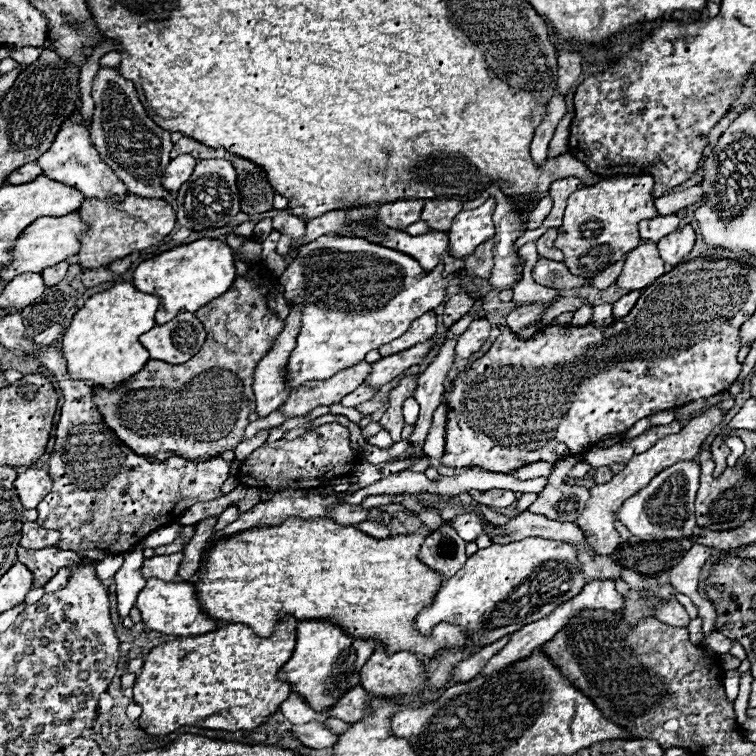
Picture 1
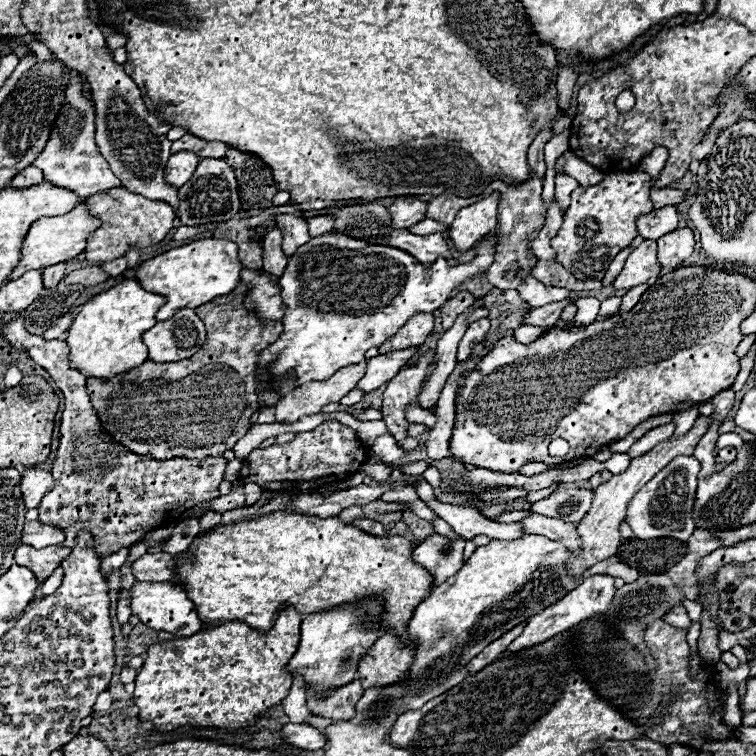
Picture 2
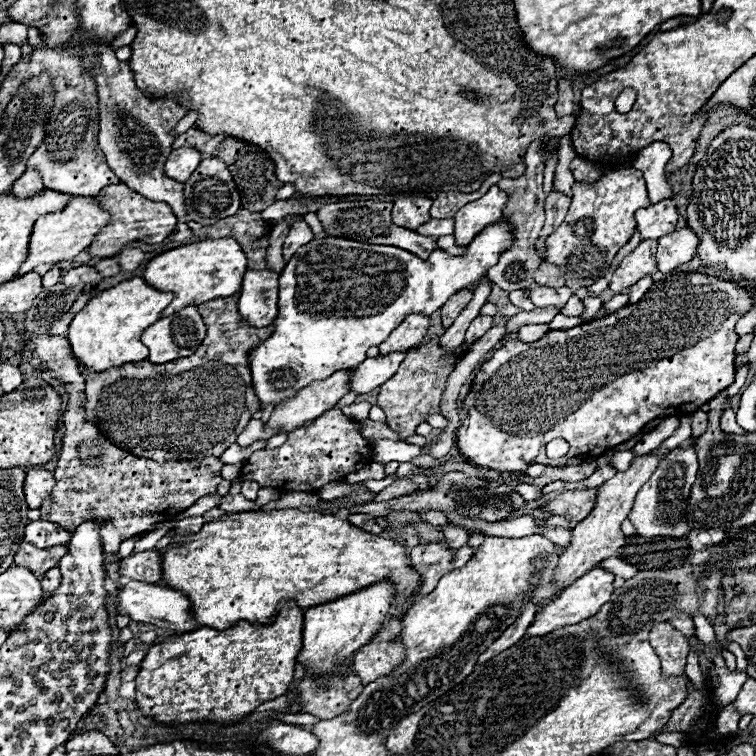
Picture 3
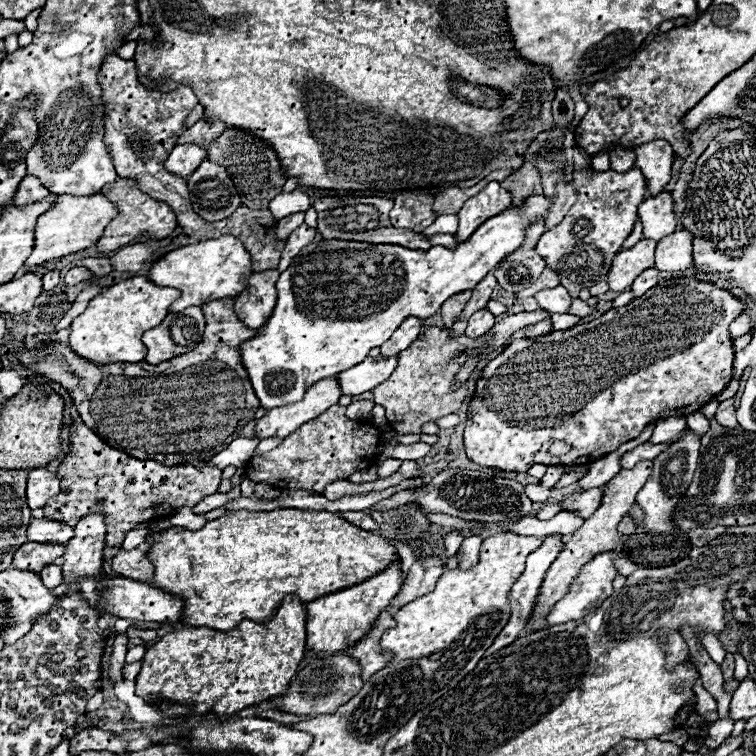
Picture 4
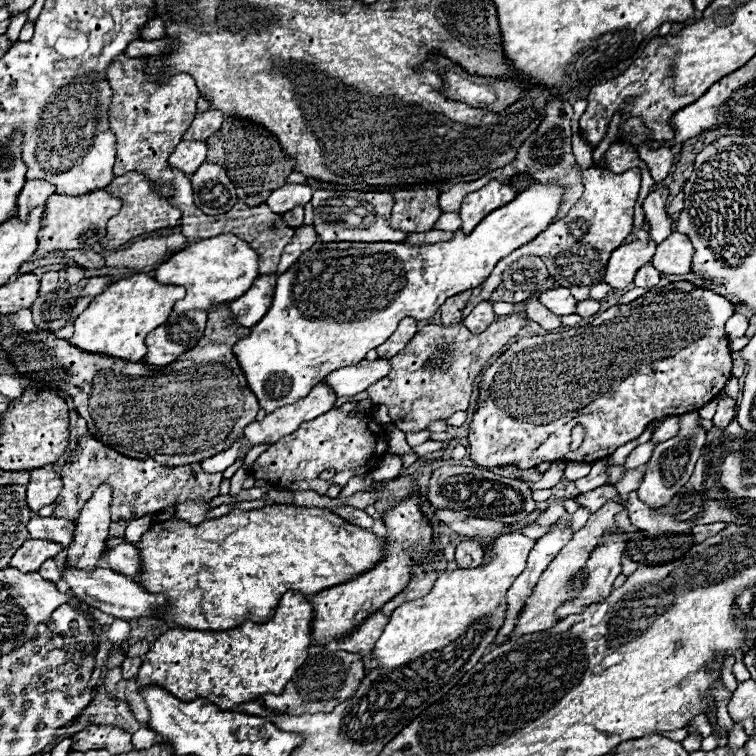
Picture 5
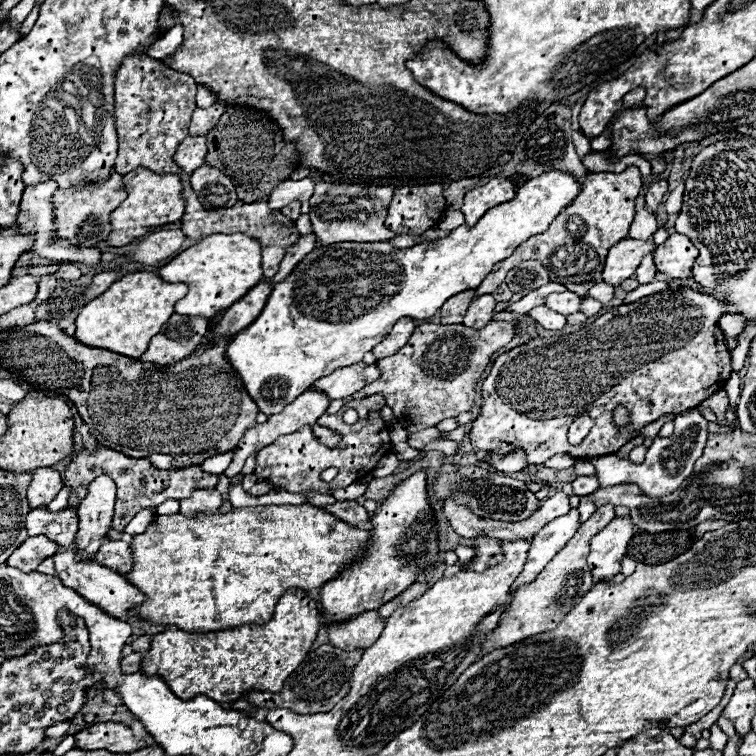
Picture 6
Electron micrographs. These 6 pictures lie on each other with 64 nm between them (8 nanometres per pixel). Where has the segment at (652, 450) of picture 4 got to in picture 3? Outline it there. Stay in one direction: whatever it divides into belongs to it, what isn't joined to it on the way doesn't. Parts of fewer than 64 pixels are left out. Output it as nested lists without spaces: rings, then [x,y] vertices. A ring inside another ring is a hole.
[[[632,450],[616,452],[616,454],[614,454],[614,458],[612,458],[612,466],[614,466],[616,470],[628,470],[634,458],[636,458],[636,454],[634,454]]]

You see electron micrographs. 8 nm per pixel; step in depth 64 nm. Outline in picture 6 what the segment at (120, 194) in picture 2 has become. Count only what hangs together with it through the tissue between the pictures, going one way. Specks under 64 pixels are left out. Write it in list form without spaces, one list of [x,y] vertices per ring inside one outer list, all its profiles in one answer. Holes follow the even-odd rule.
[[[138,166],[132,172],[124,174],[124,186],[128,190],[128,198],[110,216],[112,232],[108,236],[108,246],[126,246],[132,240],[144,236],[146,232],[162,224],[178,222],[182,218],[186,200],[182,196],[184,186],[182,186],[180,174],[158,174],[144,166]]]

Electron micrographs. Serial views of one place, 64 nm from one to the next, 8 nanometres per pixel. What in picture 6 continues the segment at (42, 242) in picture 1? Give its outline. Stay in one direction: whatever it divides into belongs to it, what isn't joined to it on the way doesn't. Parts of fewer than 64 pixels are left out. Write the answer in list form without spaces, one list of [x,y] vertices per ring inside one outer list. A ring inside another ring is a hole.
[[[112,168],[108,180],[104,182],[92,182],[84,184],[82,188],[66,188],[54,192],[54,214],[56,214],[56,234],[60,238],[68,238],[76,246],[96,246],[98,242],[106,240],[112,226],[110,226],[110,214],[120,206],[120,200],[124,200],[126,190],[122,184],[122,176]]]

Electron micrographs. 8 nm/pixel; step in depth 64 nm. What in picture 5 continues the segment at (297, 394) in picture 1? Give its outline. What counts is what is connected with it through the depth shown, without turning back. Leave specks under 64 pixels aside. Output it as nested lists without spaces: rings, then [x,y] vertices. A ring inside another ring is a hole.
[[[316,384],[306,398],[270,412],[262,422],[256,420],[248,424],[248,428],[244,428],[244,442],[250,446],[274,444],[276,440],[296,432],[300,424],[326,414],[334,406],[334,400],[336,396],[332,396],[324,384]]]

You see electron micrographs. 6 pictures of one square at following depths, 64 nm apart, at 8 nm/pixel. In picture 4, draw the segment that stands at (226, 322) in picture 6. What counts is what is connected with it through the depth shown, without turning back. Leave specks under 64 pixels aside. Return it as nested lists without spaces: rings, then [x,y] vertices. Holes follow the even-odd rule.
[[[276,270],[254,272],[248,280],[248,288],[234,300],[236,316],[252,330],[256,330],[272,314],[276,306]]]

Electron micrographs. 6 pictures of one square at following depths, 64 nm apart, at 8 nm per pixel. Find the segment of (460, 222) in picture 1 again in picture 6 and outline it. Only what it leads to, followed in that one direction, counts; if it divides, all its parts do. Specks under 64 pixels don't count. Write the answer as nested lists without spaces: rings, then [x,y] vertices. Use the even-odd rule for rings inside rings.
[[[492,178],[488,184],[472,188],[464,196],[464,206],[462,212],[466,216],[466,224],[476,224],[488,208],[512,200],[516,196],[516,186],[508,178]]]

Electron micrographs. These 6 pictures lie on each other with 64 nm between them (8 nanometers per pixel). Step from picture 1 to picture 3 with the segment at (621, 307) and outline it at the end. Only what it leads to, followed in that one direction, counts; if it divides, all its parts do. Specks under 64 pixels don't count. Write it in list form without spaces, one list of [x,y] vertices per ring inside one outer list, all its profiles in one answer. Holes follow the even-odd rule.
[[[644,276],[644,278],[640,278],[632,288],[630,288],[630,300],[628,300],[628,304],[634,304],[636,300],[640,300],[646,292],[648,292],[648,288],[654,284],[654,280],[652,280],[652,276]]]

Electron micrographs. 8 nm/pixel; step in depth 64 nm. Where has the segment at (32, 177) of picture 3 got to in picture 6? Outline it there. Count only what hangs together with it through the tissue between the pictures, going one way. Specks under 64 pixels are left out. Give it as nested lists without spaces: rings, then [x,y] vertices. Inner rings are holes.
[[[54,180],[40,182],[34,186],[26,186],[24,196],[22,196],[22,206],[18,214],[18,230],[22,234],[32,234],[34,236],[34,246],[30,254],[38,258],[48,258],[56,262],[80,262],[80,264],[98,264],[100,262],[100,250],[98,248],[82,248],[82,246],[72,246],[64,238],[56,238],[56,226],[54,226],[54,208],[52,208],[52,194],[58,190],[58,184]]]

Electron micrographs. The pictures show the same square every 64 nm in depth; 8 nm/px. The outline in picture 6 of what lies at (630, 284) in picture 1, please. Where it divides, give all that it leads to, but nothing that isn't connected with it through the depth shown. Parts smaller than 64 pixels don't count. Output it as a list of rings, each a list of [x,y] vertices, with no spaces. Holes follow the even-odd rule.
[[[632,238],[620,240],[618,244],[614,244],[610,248],[610,252],[606,256],[604,270],[602,270],[604,282],[608,282],[612,286],[622,284],[626,278],[630,278],[636,272],[644,254],[648,254],[652,250],[654,250],[652,242],[632,240]]]

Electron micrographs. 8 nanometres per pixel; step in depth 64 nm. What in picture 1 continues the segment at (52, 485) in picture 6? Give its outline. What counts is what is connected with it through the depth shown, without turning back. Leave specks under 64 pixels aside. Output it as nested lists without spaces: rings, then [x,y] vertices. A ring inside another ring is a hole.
[[[28,468],[26,472],[18,474],[14,486],[18,490],[18,496],[24,504],[24,508],[30,510],[30,508],[36,508],[40,504],[40,500],[52,490],[52,480],[46,470]]]

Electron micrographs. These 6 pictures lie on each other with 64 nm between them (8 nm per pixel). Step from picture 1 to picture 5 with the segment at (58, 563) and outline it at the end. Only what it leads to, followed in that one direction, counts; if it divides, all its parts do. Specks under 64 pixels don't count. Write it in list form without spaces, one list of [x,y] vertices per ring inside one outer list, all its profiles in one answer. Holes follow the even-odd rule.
[[[26,540],[12,556],[10,566],[18,568],[20,572],[36,572],[48,558],[54,558],[62,550],[62,544],[54,544],[48,540]]]

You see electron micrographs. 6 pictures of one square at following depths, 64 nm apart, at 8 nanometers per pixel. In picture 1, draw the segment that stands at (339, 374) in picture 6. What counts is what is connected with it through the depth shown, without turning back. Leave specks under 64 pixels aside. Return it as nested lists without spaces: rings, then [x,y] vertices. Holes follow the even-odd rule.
[[[424,342],[424,344],[416,344],[404,352],[398,352],[394,356],[382,356],[380,360],[376,360],[372,364],[372,372],[368,374],[368,378],[364,380],[364,384],[368,384],[370,388],[380,388],[386,382],[402,376],[410,366],[420,364],[424,360],[424,356],[430,352],[432,342]]]

